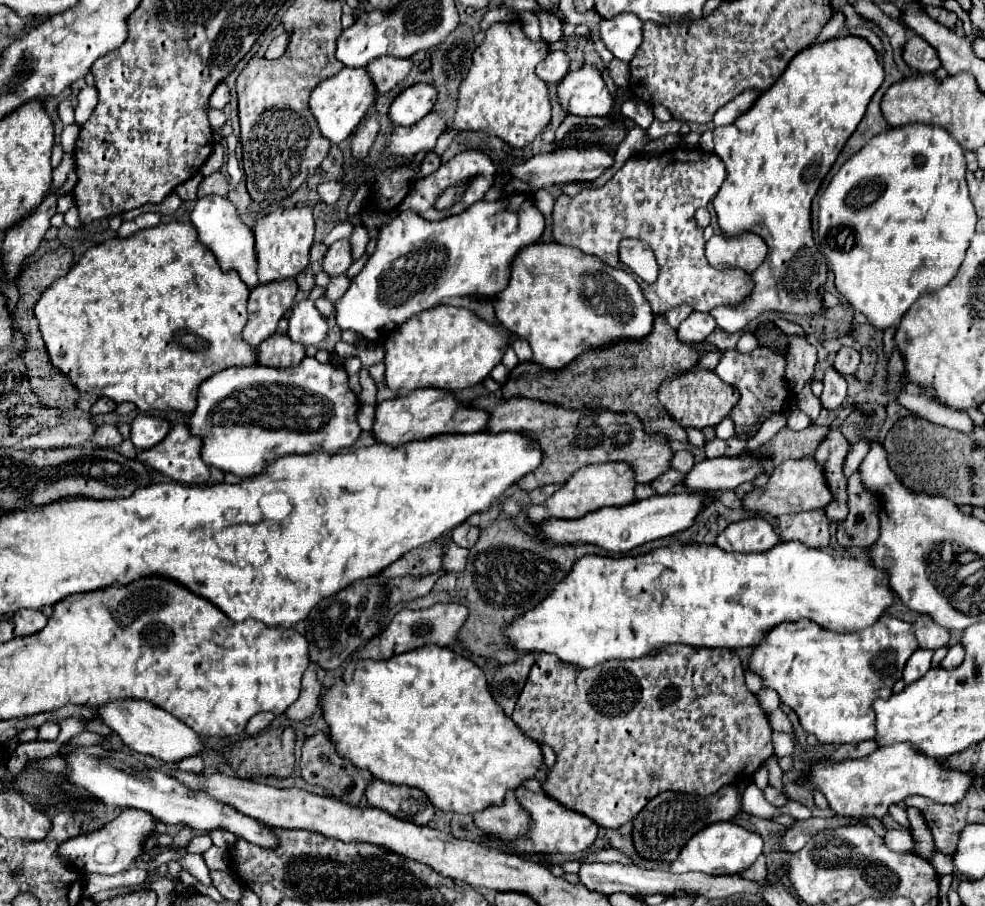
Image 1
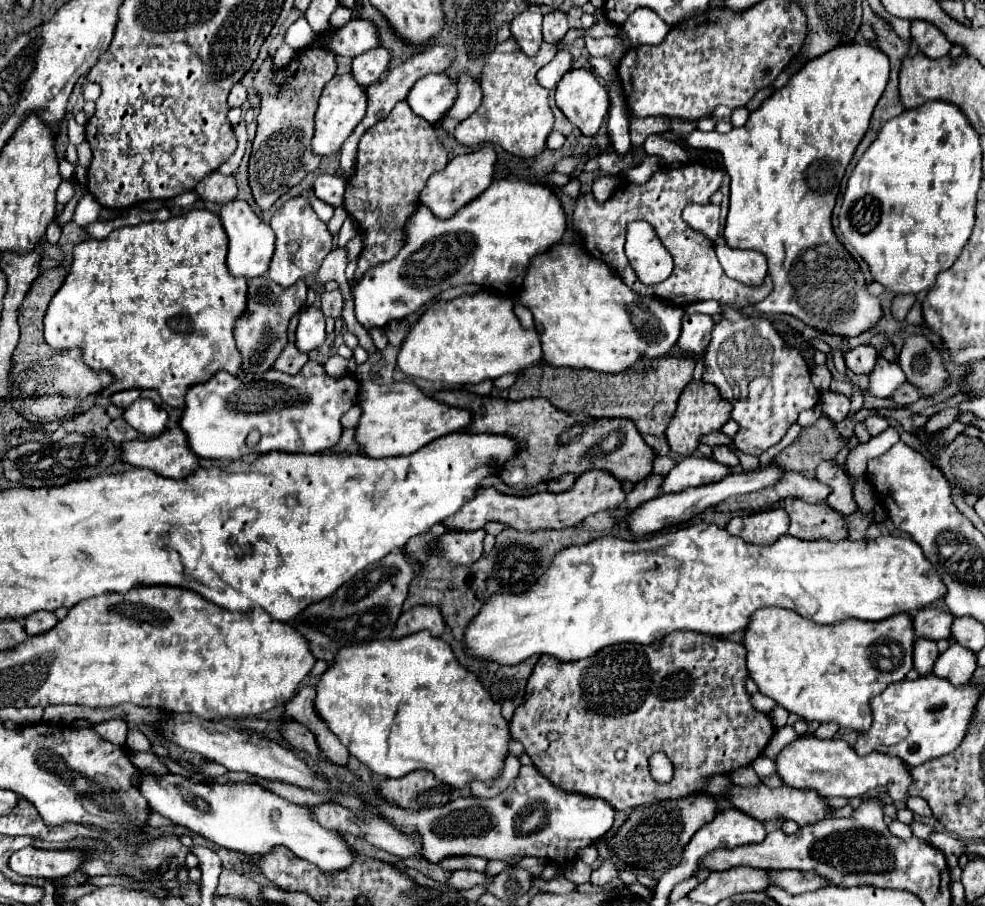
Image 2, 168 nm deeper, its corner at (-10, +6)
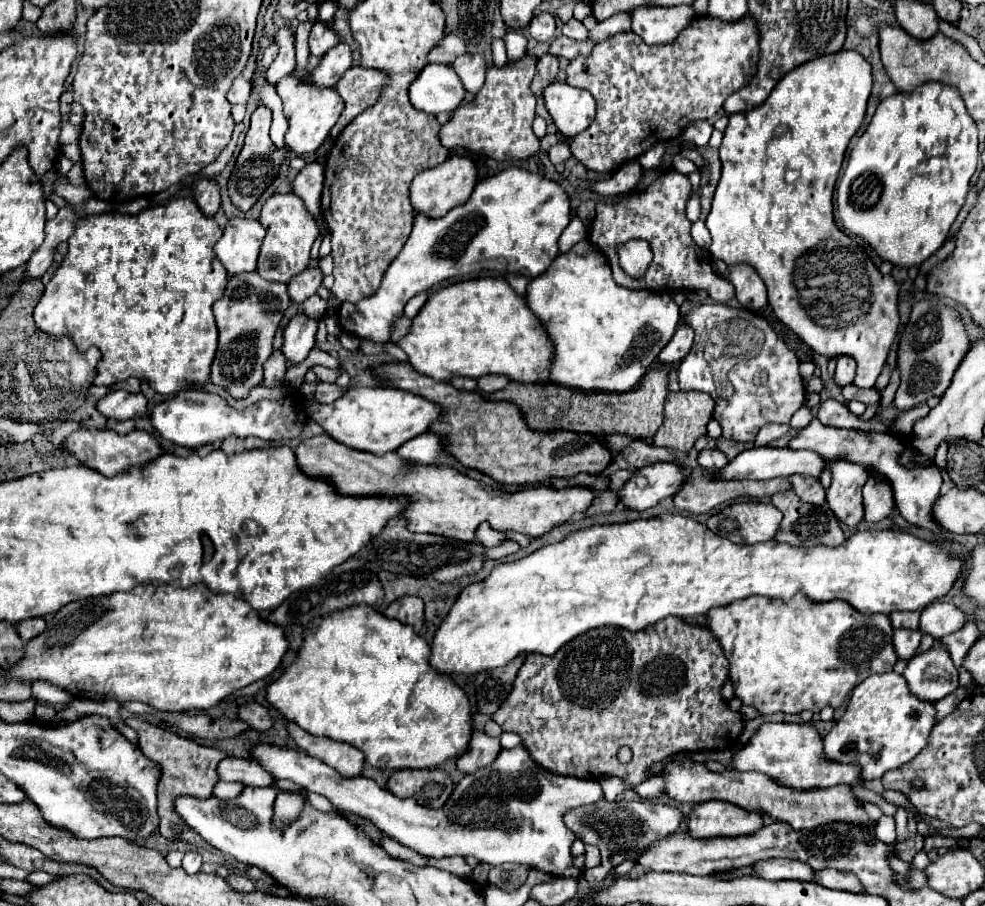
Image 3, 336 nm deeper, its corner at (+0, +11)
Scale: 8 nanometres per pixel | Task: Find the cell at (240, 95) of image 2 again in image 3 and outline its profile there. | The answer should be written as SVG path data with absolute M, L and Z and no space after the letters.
M240 76L234 80L234 84L228 92L228 102L230 104L246 104L246 100L250 98L250 92L252 92L252 84Z

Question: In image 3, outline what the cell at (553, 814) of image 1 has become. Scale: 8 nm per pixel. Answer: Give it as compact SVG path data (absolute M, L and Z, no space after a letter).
M256 744L250 748L250 758L262 764L276 780L286 778L308 792L326 796L336 810L370 820L386 836L422 856L474 856L478 862L490 866L516 862L552 876L580 876L580 870L572 868L570 848L576 836L564 824L566 812L604 798L598 780L576 780L552 774L540 768L524 746L502 750L492 762L490 772L482 768L472 776L464 776L442 808L424 808L412 798L396 798L366 776L338 776L334 768L302 750Z

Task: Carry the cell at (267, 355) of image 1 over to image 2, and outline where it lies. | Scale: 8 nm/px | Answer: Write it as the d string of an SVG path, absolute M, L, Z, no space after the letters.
M288 343L284 347L284 353L280 353L274 369L282 371L282 373L288 373L288 375L296 375L296 373L300 373L300 369L306 361L308 361L308 355L300 353L294 343Z

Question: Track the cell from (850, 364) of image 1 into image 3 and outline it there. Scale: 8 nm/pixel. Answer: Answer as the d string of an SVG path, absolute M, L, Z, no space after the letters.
M836 356L834 360L836 360L836 374L834 374L836 384L838 386L852 384L856 372L856 360L852 356Z

